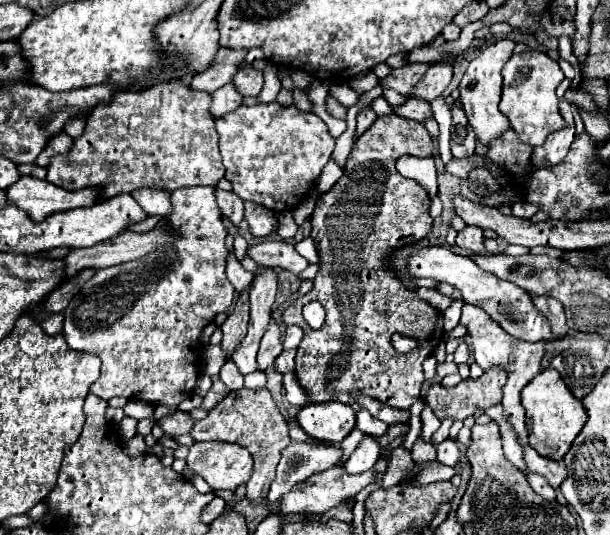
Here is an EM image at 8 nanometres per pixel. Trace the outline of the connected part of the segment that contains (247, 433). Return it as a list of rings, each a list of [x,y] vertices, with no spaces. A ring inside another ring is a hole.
[[[242,387],[238,391],[232,391],[212,411],[208,411],[208,415],[202,421],[198,421],[192,427],[190,435],[194,441],[228,441],[228,443],[238,443],[246,447],[252,453],[254,465],[256,465],[254,475],[246,485],[246,497],[252,505],[266,501],[268,487],[274,479],[276,463],[280,461],[280,453],[290,443],[288,423],[284,415],[278,411],[278,407],[274,405],[272,395],[266,387],[262,389]]]

